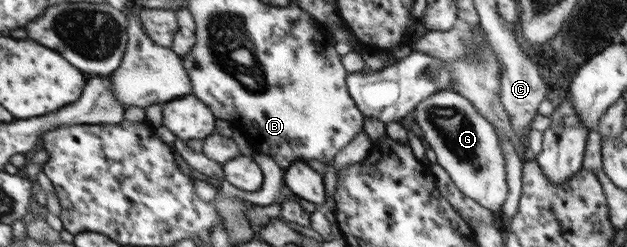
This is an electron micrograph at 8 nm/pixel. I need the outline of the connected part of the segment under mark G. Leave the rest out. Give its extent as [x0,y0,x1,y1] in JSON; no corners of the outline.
[414,91,509,212]

